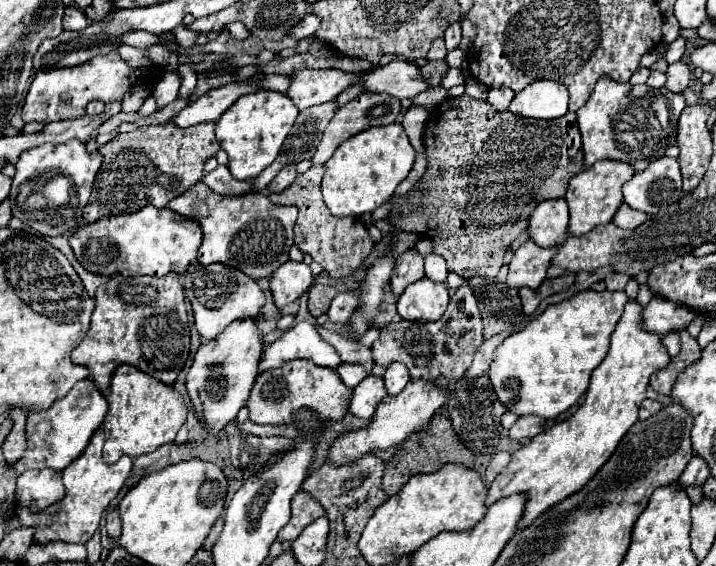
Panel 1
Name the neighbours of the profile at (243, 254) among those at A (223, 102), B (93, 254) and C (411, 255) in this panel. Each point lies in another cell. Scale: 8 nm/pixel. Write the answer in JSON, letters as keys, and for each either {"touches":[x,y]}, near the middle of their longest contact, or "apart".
{"A":"apart","B":{"touches":[195,220]},"C":"apart"}

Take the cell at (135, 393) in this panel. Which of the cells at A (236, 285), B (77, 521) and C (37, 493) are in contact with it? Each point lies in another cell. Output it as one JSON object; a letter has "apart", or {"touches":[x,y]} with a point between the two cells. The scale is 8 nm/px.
{"A":"apart","B":{"touches":[102,451]},"C":"apart"}

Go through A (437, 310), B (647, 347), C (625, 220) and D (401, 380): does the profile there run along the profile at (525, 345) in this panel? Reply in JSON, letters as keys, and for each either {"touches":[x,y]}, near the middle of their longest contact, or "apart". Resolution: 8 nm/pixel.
{"A":"apart","B":{"touches":[608,346]},"C":"apart","D":"apart"}

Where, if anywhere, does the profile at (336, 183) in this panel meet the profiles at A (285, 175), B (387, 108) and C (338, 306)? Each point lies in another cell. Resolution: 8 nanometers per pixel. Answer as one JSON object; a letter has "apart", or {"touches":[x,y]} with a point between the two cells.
{"A":"apart","B":{"touches":[356,134]},"C":"apart"}

